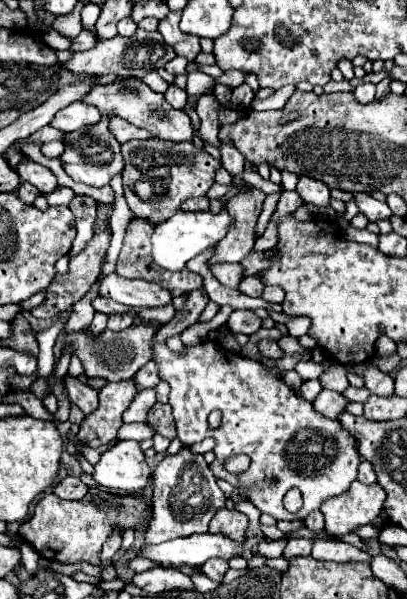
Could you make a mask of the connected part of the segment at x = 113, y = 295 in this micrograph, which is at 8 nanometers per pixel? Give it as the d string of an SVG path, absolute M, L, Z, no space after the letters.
M110 273L100 281L100 295L128 307L166 307L172 301L168 289L144 279L126 279L116 273Z

